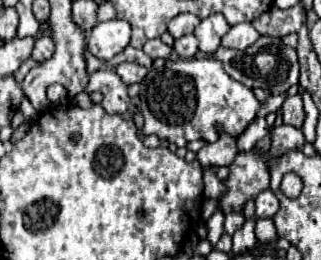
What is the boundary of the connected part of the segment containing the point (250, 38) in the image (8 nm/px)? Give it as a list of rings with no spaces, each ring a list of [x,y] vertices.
[[[238,23],[230,27],[230,31],[222,37],[222,47],[226,49],[246,49],[258,41],[260,33],[254,29],[252,23]]]

